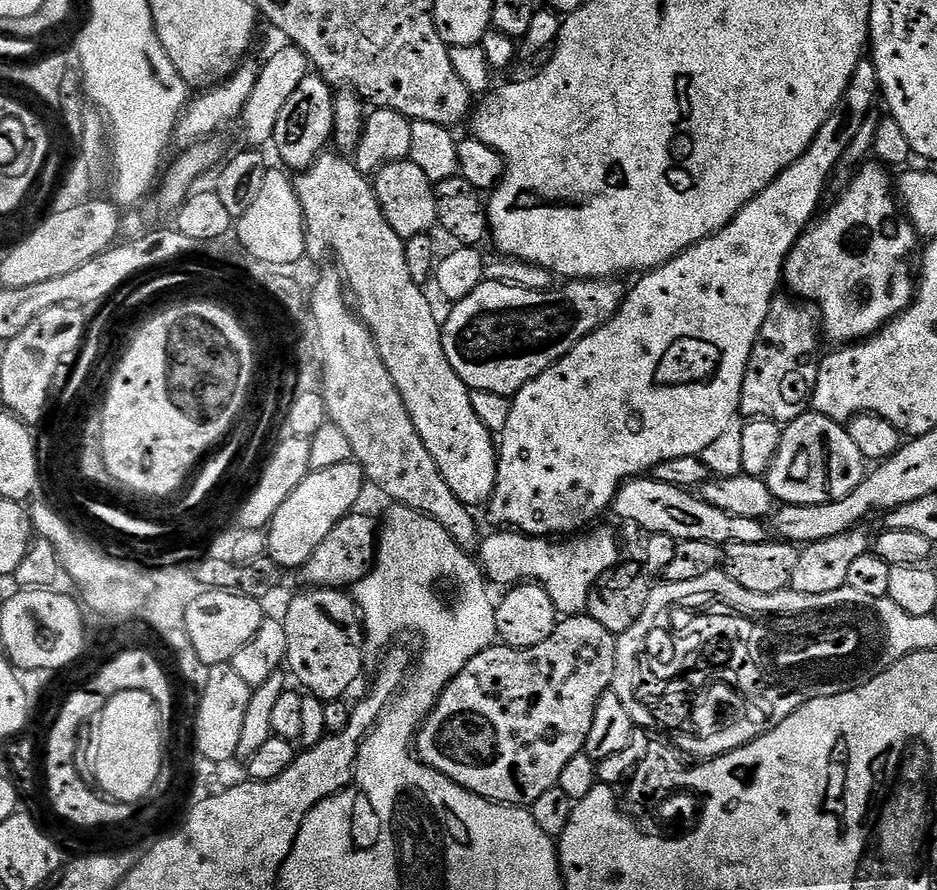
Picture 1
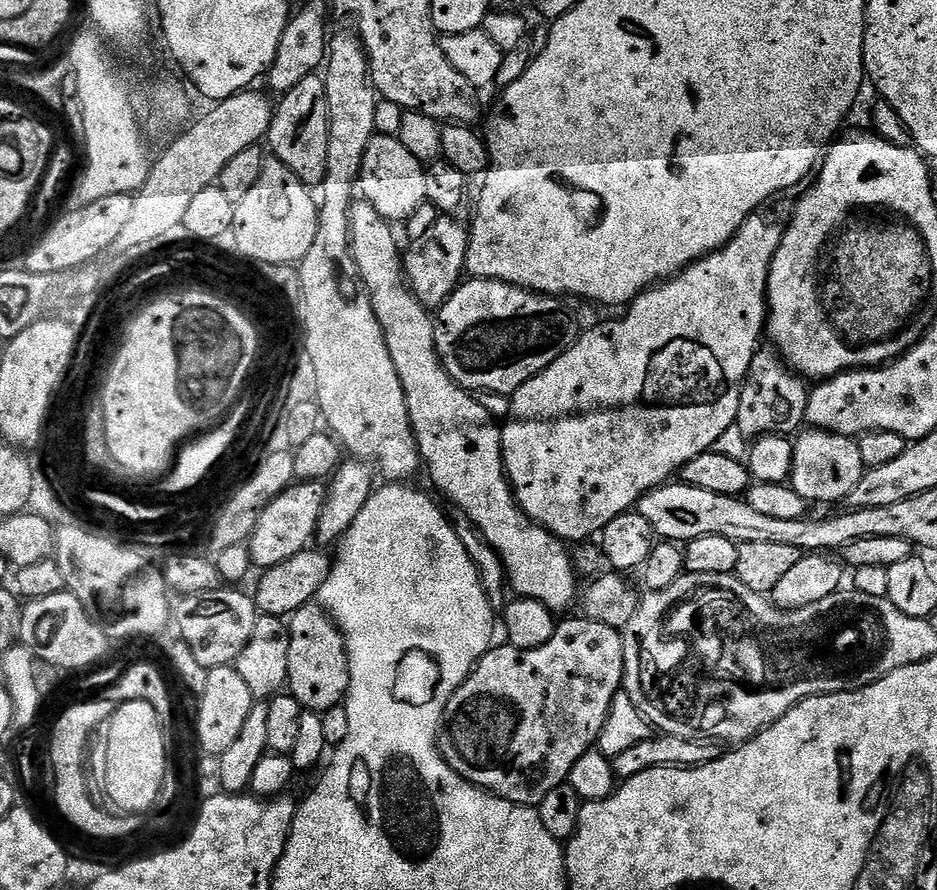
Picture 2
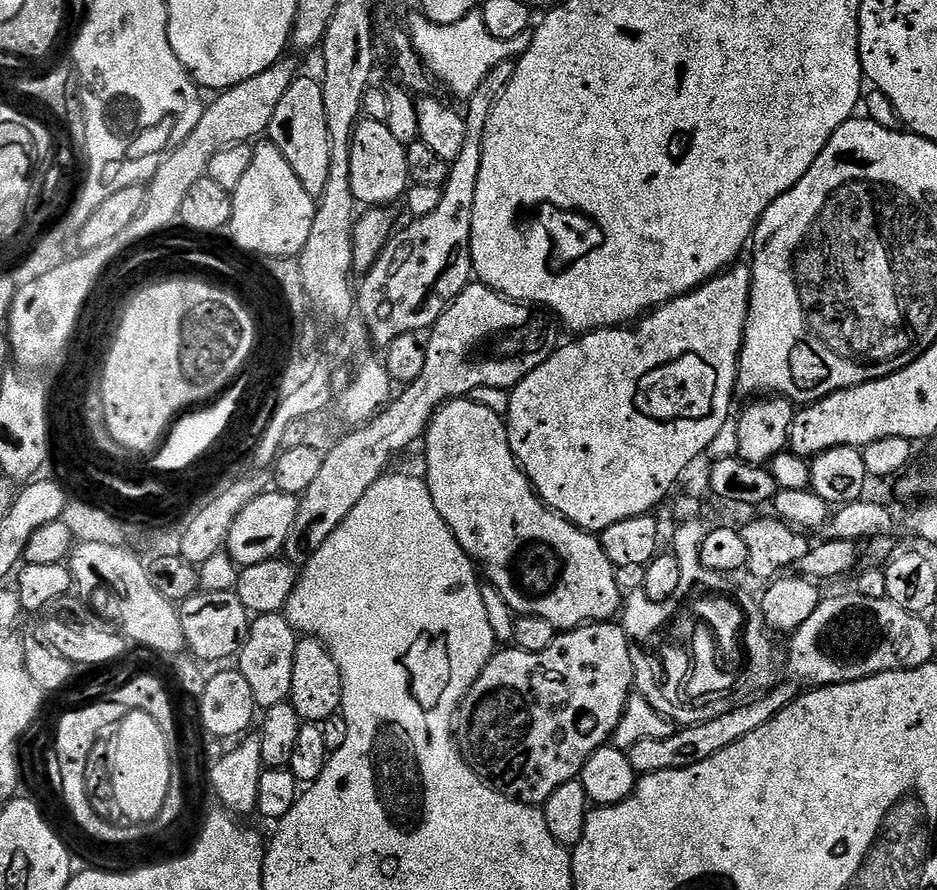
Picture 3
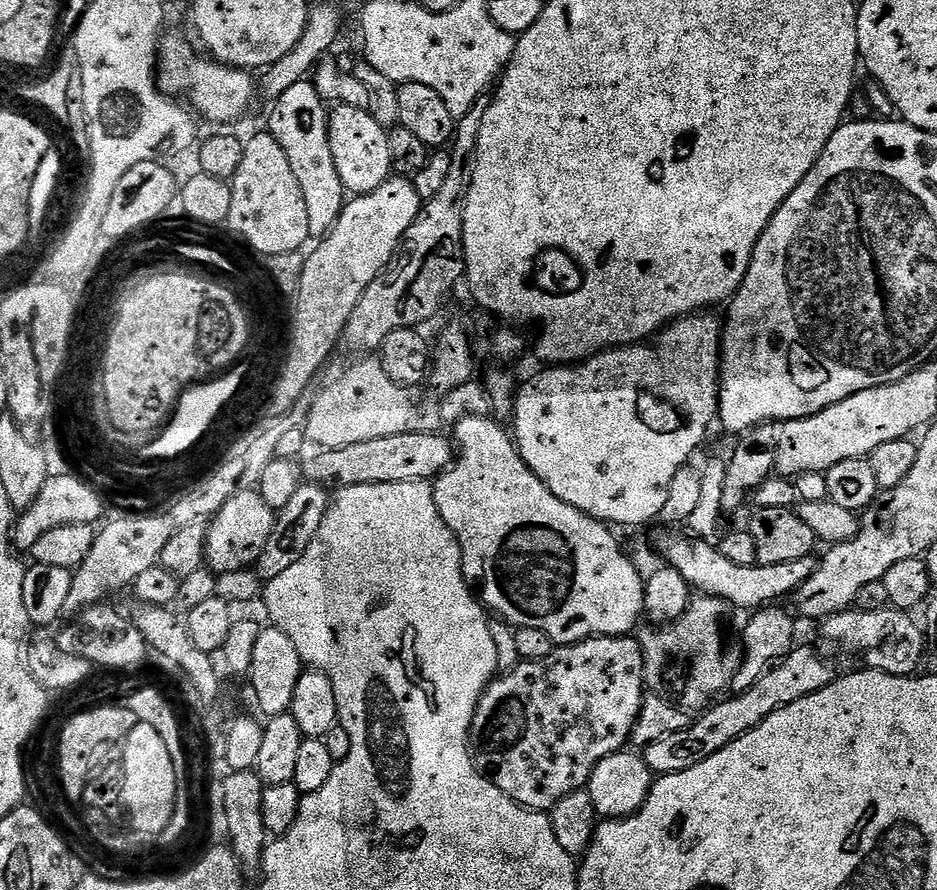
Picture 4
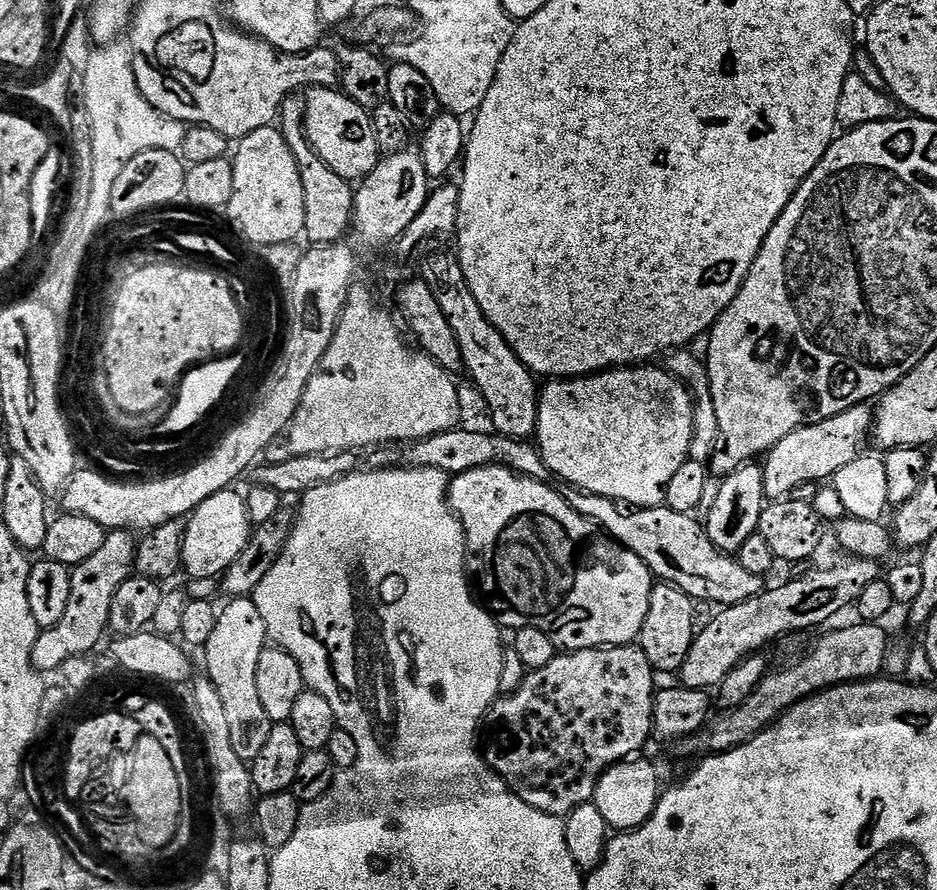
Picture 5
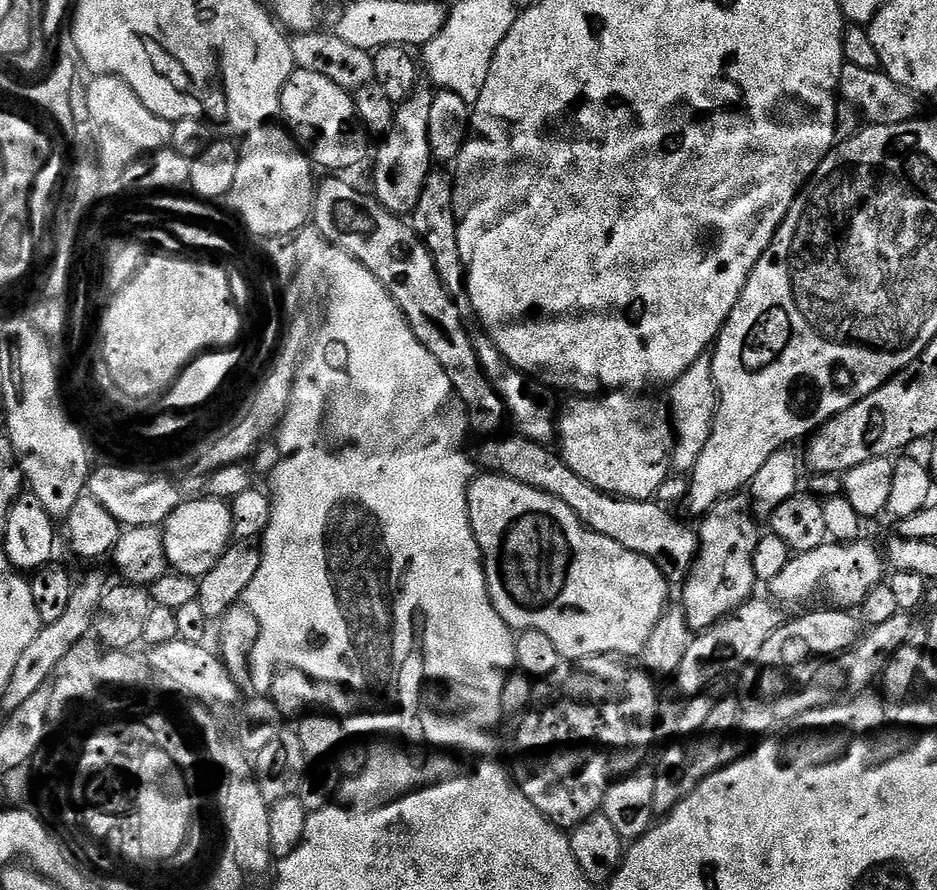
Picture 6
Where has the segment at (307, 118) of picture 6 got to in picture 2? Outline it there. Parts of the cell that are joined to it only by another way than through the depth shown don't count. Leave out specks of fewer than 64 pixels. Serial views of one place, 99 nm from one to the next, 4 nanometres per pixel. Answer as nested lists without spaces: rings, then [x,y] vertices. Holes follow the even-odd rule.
[[[377,134],[372,137],[372,141],[366,146],[366,152],[362,158],[362,168],[358,181],[359,195],[384,220],[389,222],[407,222],[410,214],[418,210],[418,206],[426,201],[426,178],[424,177],[425,165],[402,144],[395,135]]]

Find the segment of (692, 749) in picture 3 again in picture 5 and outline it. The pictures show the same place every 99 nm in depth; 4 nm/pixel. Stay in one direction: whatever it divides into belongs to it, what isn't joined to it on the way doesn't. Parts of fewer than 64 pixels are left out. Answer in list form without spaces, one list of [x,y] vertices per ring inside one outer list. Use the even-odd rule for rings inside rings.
[[[855,622],[845,628],[836,628],[828,632],[797,664],[789,668],[769,671],[760,680],[760,685],[742,702],[742,706],[721,711],[715,718],[700,729],[693,740],[684,736],[675,741],[674,748],[680,756],[688,756],[692,752],[692,743],[700,754],[729,752],[754,738],[759,732],[765,732],[775,720],[779,720],[789,708],[793,708],[807,696],[814,696],[826,688],[837,688],[839,684],[858,684],[861,680],[875,680],[885,671],[888,662],[890,641],[884,633],[884,624],[880,622]]]

